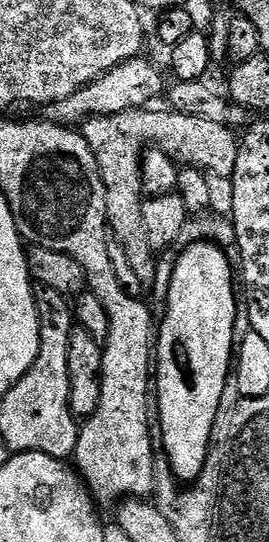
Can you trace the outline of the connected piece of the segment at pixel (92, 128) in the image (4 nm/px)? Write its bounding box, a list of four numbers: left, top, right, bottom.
[79,108,239,286]

